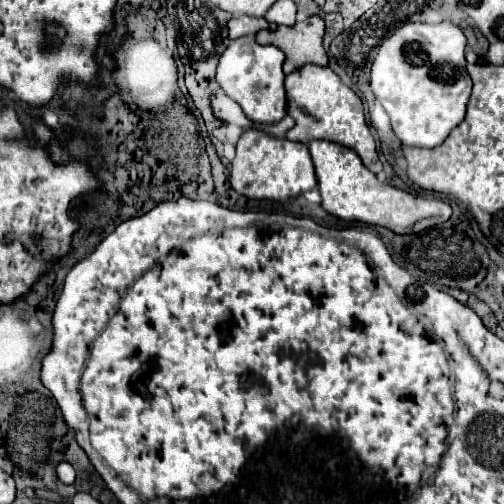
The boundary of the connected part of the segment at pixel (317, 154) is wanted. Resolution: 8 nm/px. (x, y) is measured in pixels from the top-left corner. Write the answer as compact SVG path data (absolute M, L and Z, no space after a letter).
M314 139L308 143L308 149L316 167L322 207L330 215L336 215L344 221L362 221L368 225L380 225L398 235L428 231L436 225L446 223L452 215L450 205L442 199L426 199L426 197L396 189L388 183L380 183L376 175L364 167L362 159L344 145L324 141L324 139Z

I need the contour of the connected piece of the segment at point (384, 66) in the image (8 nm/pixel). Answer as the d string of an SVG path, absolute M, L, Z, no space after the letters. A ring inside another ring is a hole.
M450 21L438 25L406 23L384 39L372 61L370 87L390 115L392 129L402 145L434 149L464 121L472 93L464 53L466 37Z

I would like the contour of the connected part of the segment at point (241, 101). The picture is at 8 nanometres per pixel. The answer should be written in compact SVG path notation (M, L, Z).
M244 35L232 39L222 53L216 69L216 83L230 99L242 107L248 119L268 125L270 121L280 121L288 113L282 63L284 53L280 53L280 49L274 45L260 45L252 35Z

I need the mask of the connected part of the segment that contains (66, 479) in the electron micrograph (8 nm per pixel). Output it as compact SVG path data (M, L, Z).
M60 463L56 467L56 473L58 473L58 479L66 485L72 485L74 479L76 479L76 473L74 473L74 467L70 463Z

